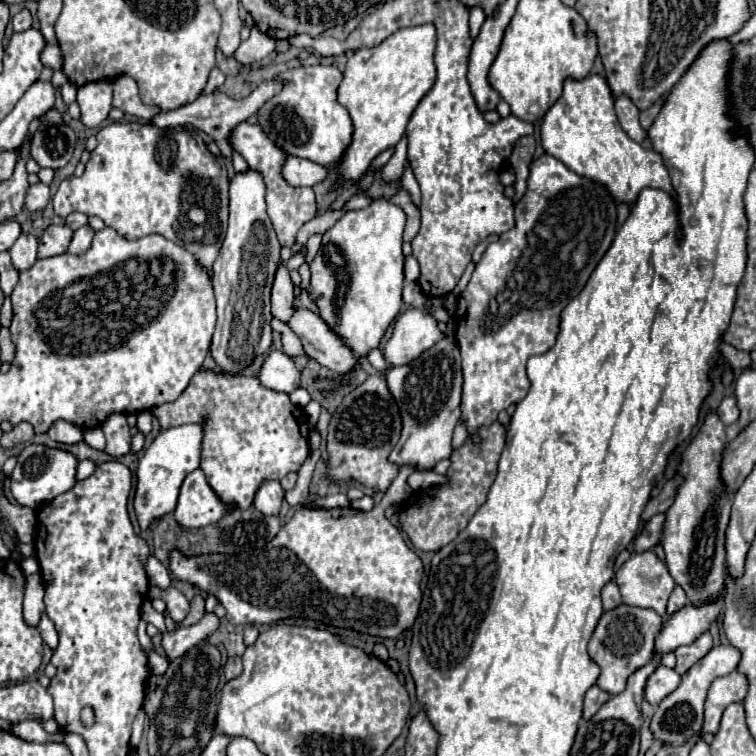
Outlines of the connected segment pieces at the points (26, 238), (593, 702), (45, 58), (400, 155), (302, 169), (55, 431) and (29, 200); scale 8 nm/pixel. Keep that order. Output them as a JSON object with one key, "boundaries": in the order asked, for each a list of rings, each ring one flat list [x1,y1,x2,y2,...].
{"boundaries":[[[22,234,14,242,14,246,10,248,14,268,16,270,26,270,28,266,34,266,34,262,38,260,36,248,38,248,38,238,34,234]],[[594,684,594,686,586,692,586,696,584,696,584,720,590,720,608,698,610,698,610,694,604,692,604,690,600,690,600,688]],[[46,44,44,52,42,52,42,62,44,66,52,66,54,70,60,70,62,68,62,52,58,46,52,46,52,44]],[[406,136,396,144,396,152,390,158,390,162,382,168,382,182,384,184,392,184,398,182,402,172,404,172,404,164,406,164,406,148,408,148,408,140]],[[288,156,282,174,290,186,314,186,328,178,328,170,324,166,296,156]],[[56,420,52,424,52,428,48,430,48,436,56,442,62,442,62,444,74,444,74,442,80,442,82,440,82,428,72,424,72,422,64,422,64,420]],[[42,182,32,184,32,186,28,188,28,192,26,192,26,208,28,208,30,212,42,210,42,208,48,204,48,200,50,200,50,190,48,190,48,186,42,184]]]}

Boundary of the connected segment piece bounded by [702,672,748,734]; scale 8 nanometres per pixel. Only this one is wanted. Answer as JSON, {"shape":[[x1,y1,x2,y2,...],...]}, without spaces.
{"shape":[[732,672,728,676,716,678,708,690,706,698,706,714,704,714,704,732,718,732,722,712,732,702,744,702,748,694,748,678,740,672]]}

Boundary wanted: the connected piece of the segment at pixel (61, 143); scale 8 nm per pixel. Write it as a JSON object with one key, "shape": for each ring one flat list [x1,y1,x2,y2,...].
{"shape":[[52,108,40,116,40,126,32,136,30,156,42,168,62,168,70,162,76,146,76,132,64,122,62,114]]}

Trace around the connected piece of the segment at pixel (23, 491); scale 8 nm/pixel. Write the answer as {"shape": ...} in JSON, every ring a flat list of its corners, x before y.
{"shape":[[28,444,20,452,18,464,10,476,12,496,20,506,28,508,38,508,42,504,48,504,54,496,68,492,76,484,76,468,78,468,78,458,72,452,60,448,48,448,44,444]]}

